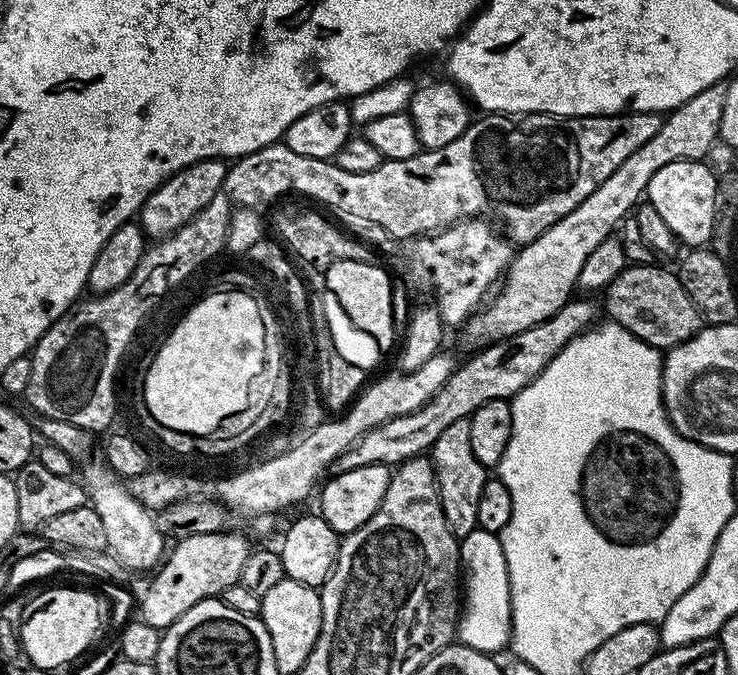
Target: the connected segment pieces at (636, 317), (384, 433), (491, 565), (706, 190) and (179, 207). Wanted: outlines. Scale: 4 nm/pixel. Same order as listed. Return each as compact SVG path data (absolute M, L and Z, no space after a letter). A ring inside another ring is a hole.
M651 263L632 264L624 268L622 274L618 274L618 278L603 289L602 308L611 323L630 330L630 334L654 349L667 350L698 334L702 317L690 294L686 294L679 275L675 271L667 272L656 267L655 263Z
M573 298L563 304L546 322L538 322L538 326L530 326L505 340L493 340L491 344L481 347L468 361L461 363L452 372L452 377L444 383L442 390L426 402L414 414L402 414L382 422L382 426L374 426L346 454L339 456L332 463L333 473L346 470L358 470L358 466L374 466L387 464L395 466L415 456L423 456L438 442L438 437L453 422L462 422L478 410L478 406L486 406L486 402L495 400L511 401L513 396L530 386L557 354L576 336L587 332L601 319L602 308L592 298ZM600 316L600 317L599 317Z
M476 527L460 540L462 611L458 617L458 640L467 648L497 654L509 647L512 638L512 603L506 554L495 532Z
M698 160L670 162L670 166L662 166L654 178L650 178L650 186L646 193L647 203L658 210L658 215L674 230L677 240L684 246L704 246L712 239L714 222L716 221L716 181L717 173L707 168L707 163Z
M227 160L194 162L182 171L174 173L162 186L155 188L138 213L138 223L144 229L145 237L153 241L162 240L165 236L173 236L179 228L190 223L202 209L210 206L214 194L218 194L226 178L229 167Z

